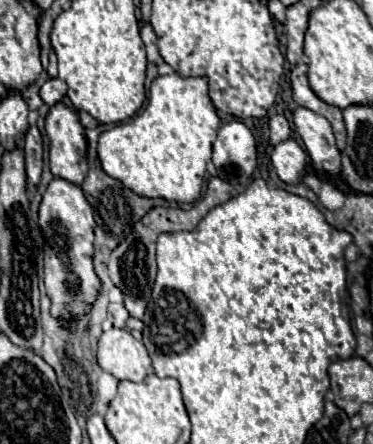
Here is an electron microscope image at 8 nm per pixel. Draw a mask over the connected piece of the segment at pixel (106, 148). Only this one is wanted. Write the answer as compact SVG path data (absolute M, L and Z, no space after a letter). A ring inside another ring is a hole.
M174 72L168 76L154 78L154 82L150 86L148 104L130 122L122 122L100 134L98 158L100 158L106 174L120 180L126 188L134 190L140 196L192 204L200 196L206 166L212 158L212 142L216 138L218 128L220 128L220 118L208 96L206 76L184 78Z

